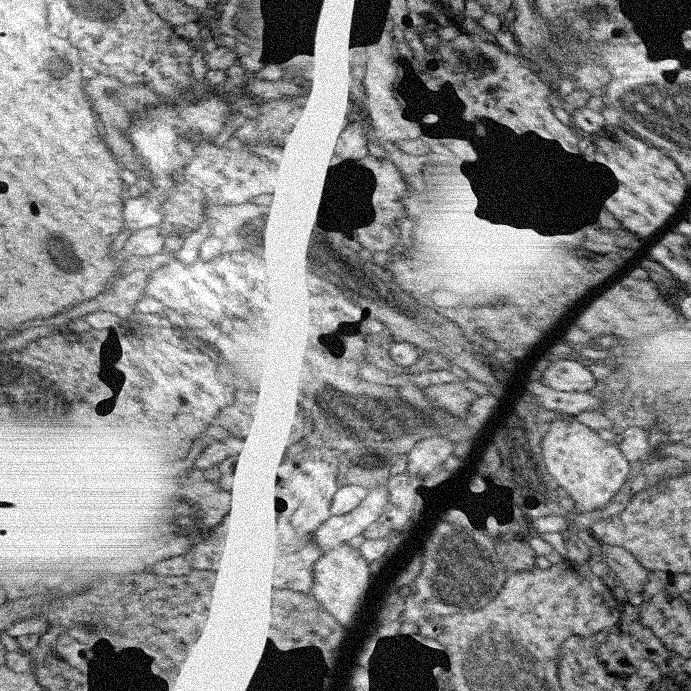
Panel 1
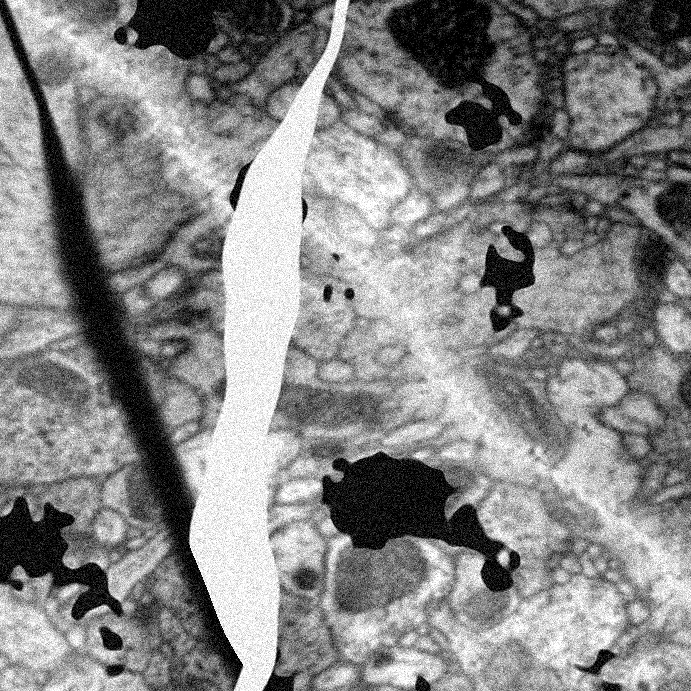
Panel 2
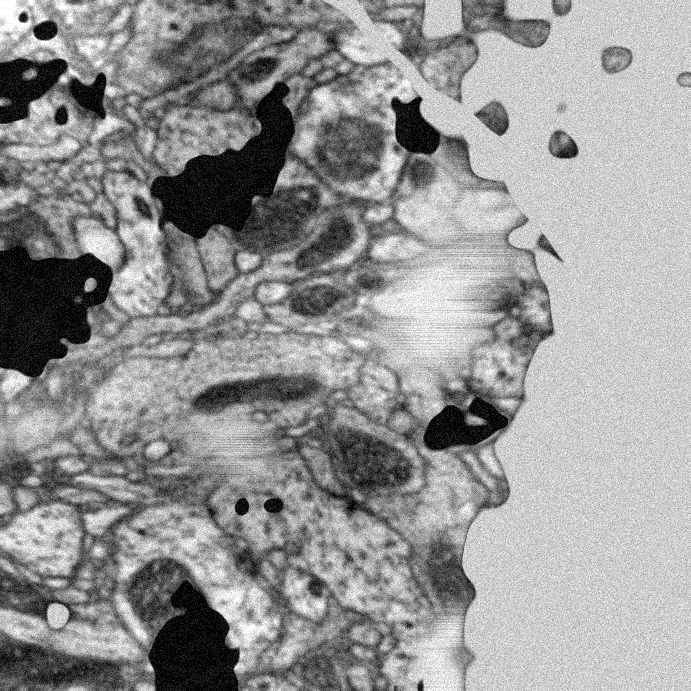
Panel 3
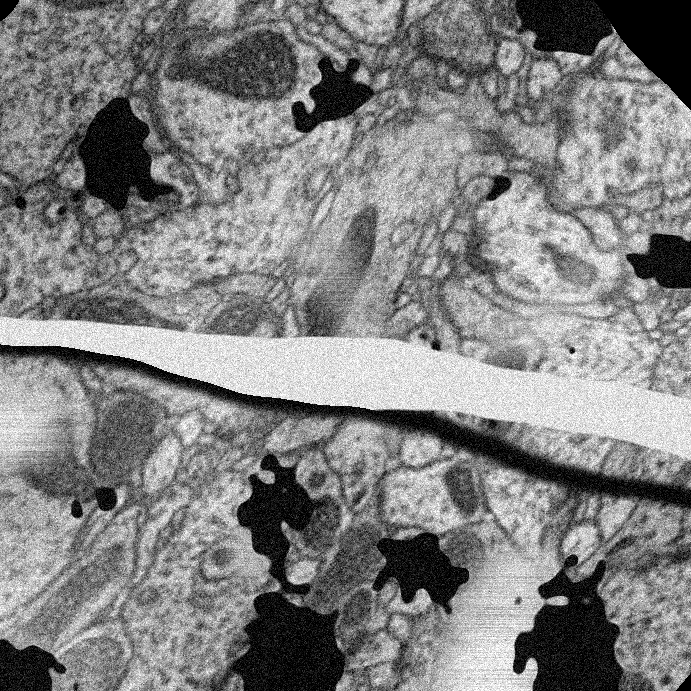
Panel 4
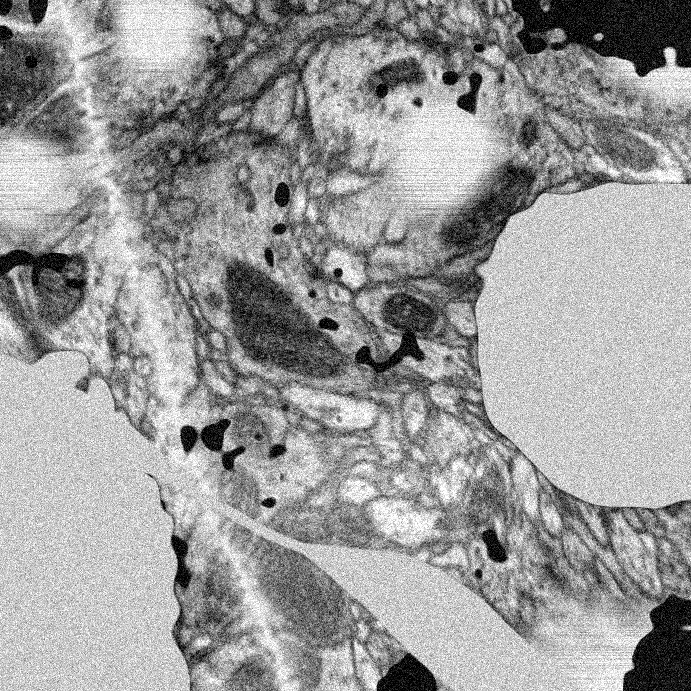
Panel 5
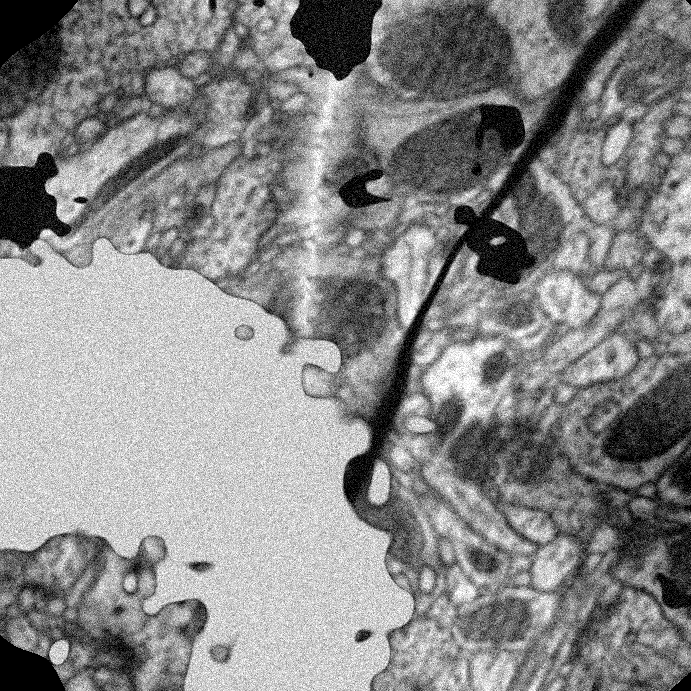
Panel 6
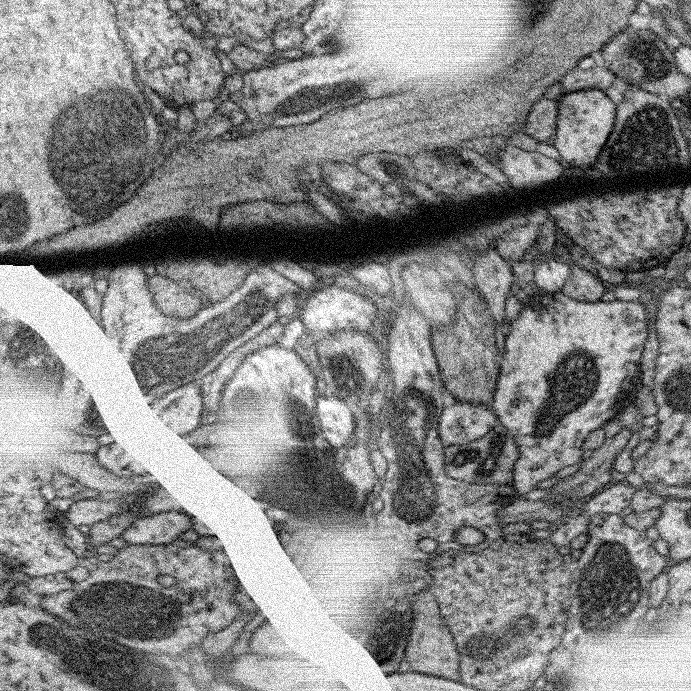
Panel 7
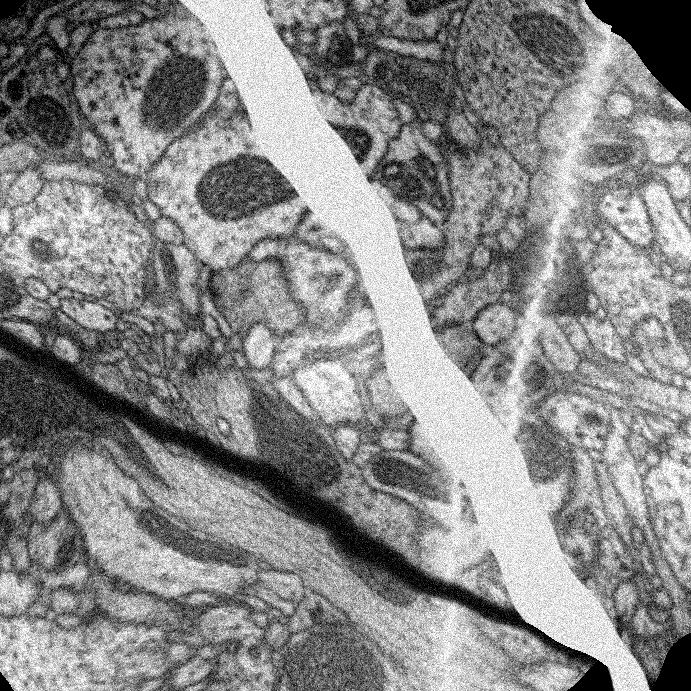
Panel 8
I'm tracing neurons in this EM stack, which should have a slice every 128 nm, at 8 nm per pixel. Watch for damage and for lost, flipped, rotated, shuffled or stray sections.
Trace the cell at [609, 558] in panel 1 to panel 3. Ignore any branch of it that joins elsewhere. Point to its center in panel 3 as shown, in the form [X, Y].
[188, 282]

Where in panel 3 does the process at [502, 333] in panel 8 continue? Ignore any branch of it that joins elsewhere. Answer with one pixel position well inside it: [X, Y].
[392, 247]

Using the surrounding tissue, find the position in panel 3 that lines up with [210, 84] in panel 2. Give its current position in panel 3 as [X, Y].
[372, 628]

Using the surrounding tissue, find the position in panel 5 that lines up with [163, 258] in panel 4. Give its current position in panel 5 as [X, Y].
[171, 499]

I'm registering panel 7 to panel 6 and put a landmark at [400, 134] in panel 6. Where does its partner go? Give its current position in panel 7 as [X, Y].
[180, 207]

